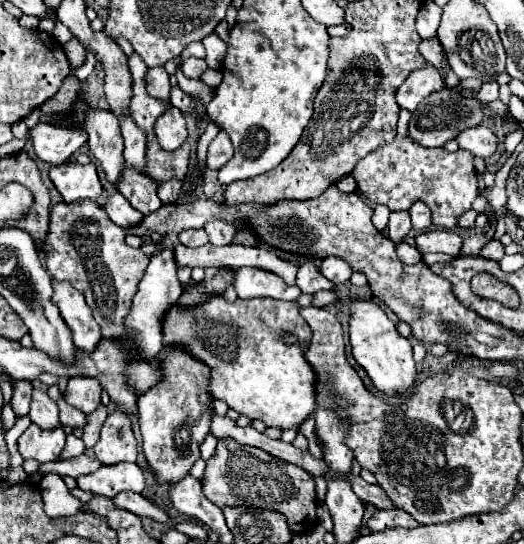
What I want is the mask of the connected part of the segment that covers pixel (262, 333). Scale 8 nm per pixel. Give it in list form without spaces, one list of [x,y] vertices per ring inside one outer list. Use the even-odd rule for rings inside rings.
[[[215,297],[207,303],[201,303],[201,305],[195,305],[195,307],[181,307],[179,303],[173,305],[165,317],[165,323],[163,323],[163,333],[165,333],[165,341],[163,345],[185,345],[185,349],[189,349],[189,353],[193,353],[195,357],[199,357],[201,361],[205,361],[209,367],[211,367],[211,383],[209,383],[209,391],[215,399],[221,399],[225,401],[231,409],[235,409],[237,413],[241,415],[247,415],[249,419],[261,419],[267,427],[279,427],[279,429],[299,429],[301,423],[317,409],[317,391],[315,391],[315,373],[313,373],[313,367],[309,365],[309,361],[305,361],[305,349],[309,349],[309,337],[313,335],[309,325],[305,323],[305,319],[301,317],[299,313],[299,305],[293,303],[293,301],[277,301],[277,299],[269,299],[269,297],[259,297],[259,299],[237,299],[235,303],[227,303],[223,297]],[[281,331],[289,331],[289,333],[295,333],[297,335],[297,343],[295,345],[285,345],[279,335]]]

